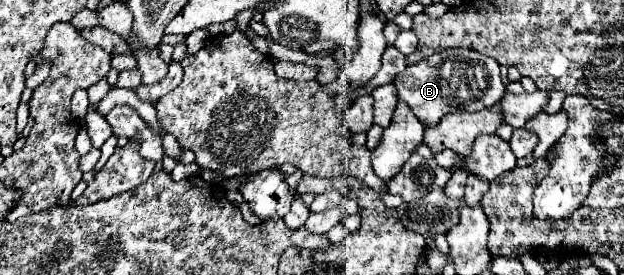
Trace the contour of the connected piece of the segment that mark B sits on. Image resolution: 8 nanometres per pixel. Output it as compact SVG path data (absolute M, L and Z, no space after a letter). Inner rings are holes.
M447 49L437 55L407 65L403 73L395 77L399 99L405 101L411 111L427 125L439 125L441 117L453 111L479 111L491 107L505 95L505 85L499 75L499 63L475 49Z

